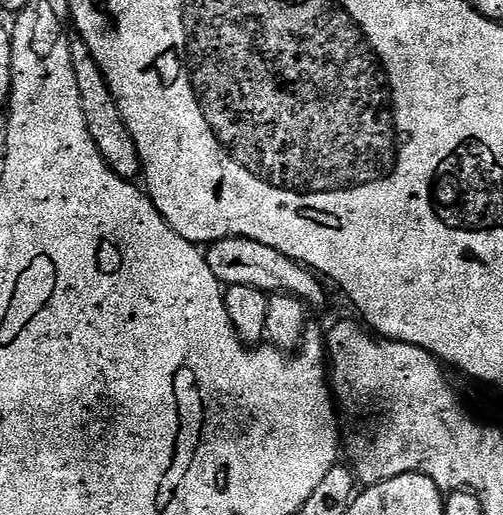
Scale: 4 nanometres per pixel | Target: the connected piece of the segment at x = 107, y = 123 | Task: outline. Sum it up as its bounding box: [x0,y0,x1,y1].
[69,37,143,180]

